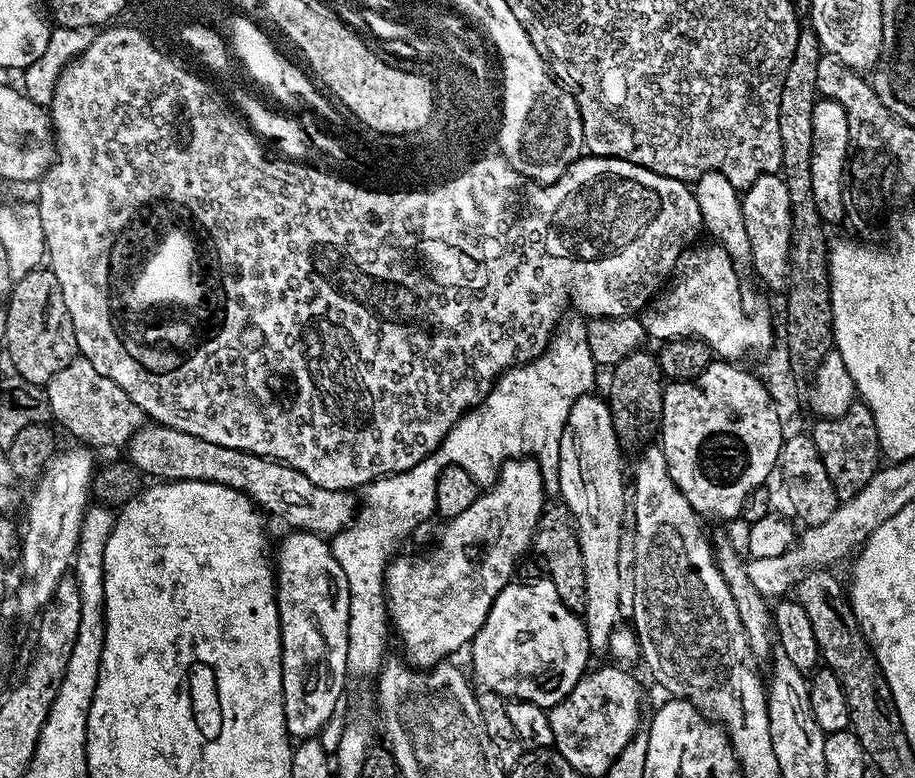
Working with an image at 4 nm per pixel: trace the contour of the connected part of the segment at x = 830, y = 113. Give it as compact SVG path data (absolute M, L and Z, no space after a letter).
M817 99L814 106L814 146L812 147L812 157L810 158L810 186L814 186L814 206L818 206L818 214L825 225L836 224L846 216L846 169L848 167L848 143L850 142L850 126L846 122L846 110L838 102L833 100Z

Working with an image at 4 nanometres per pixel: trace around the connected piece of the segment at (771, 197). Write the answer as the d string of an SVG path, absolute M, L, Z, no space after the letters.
M765 174L758 177L749 188L743 189L740 205L742 218L746 218L746 234L750 238L750 268L770 289L781 293L790 282L788 247L792 241L790 194L783 175Z

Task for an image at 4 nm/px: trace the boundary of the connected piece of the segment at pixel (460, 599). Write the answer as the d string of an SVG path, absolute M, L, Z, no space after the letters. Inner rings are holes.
M513 458L500 466L500 475L490 490L485 491L462 514L447 521L438 539L425 556L400 556L391 561L384 573L384 595L388 602L388 619L394 636L404 647L404 656L411 667L427 670L447 661L460 647L471 645L486 614L498 594L513 579L518 565L532 548L536 527L546 507L544 479L534 458Z

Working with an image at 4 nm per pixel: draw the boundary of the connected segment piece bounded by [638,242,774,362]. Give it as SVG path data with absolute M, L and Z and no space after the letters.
M707 243L685 248L670 283L640 309L638 317L645 337L653 336L656 342L663 342L693 336L710 345L719 359L729 362L743 361L747 352L764 354L774 341L773 317L768 312L756 312L753 316L744 312L737 265L720 244Z

